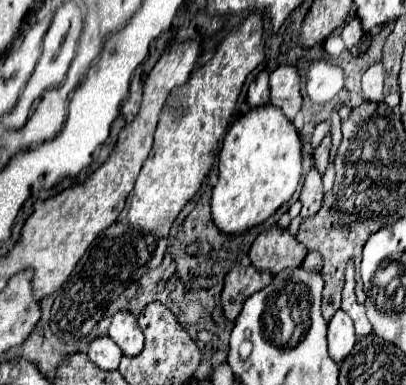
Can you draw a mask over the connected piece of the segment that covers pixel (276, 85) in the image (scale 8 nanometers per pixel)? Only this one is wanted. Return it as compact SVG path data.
M282 64L270 74L270 104L282 108L288 120L294 120L302 106L300 72L294 64Z

